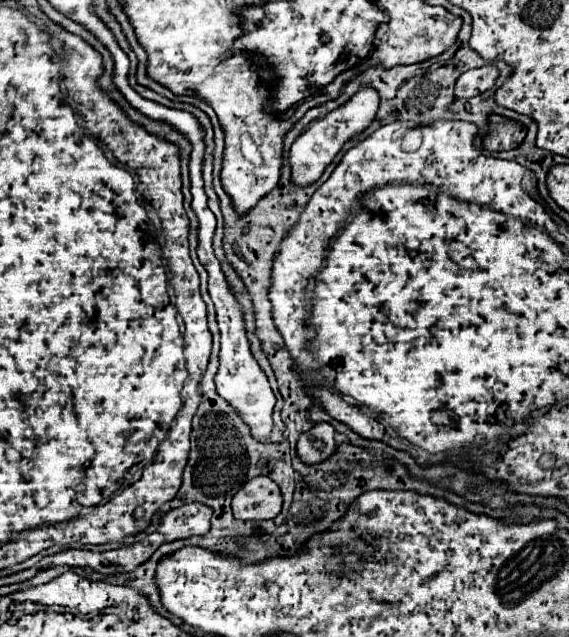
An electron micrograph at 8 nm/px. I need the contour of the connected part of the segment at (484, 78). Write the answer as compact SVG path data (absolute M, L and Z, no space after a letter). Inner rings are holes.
M484 65L484 67L462 73L456 81L456 97L470 99L470 97L476 97L476 95L492 89L498 75L500 75L500 71L496 69L496 65Z

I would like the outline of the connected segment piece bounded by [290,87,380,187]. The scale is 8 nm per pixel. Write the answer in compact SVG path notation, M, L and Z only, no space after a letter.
M370 87L360 89L346 105L342 105L340 109L328 113L324 119L318 119L310 125L310 129L300 135L296 139L296 143L290 149L290 165L292 165L292 183L294 185L310 185L314 181L320 179L320 175L324 173L324 169L332 163L332 159L336 157L336 153L342 149L342 145L354 137L356 133L362 133L376 117L378 111L378 93Z

